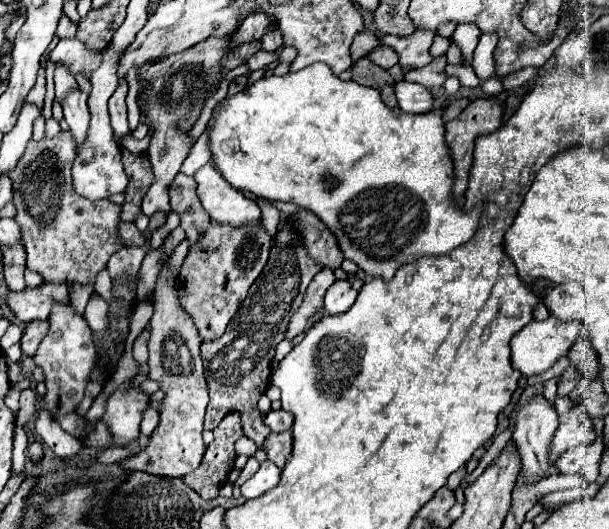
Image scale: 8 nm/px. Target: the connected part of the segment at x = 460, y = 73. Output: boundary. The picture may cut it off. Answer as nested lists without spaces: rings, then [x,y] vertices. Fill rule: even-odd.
[[[466,64],[466,66],[446,66],[446,74],[448,76],[458,76],[462,86],[474,88],[474,86],[480,84],[480,80],[478,80],[478,76],[476,76],[476,72],[472,70],[470,64]]]

